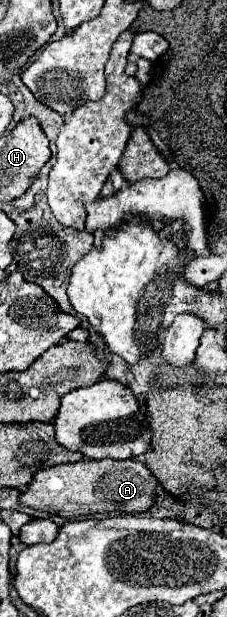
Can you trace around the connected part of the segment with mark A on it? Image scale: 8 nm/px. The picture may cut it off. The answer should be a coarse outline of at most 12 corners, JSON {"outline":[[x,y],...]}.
{"outline":[[138,459],[38,471],[20,503],[66,519],[146,513],[160,481]]}

